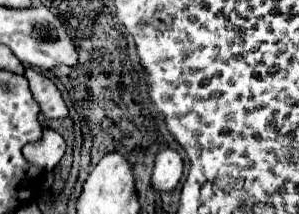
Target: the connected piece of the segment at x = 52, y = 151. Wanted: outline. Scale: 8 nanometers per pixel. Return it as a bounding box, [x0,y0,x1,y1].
[23,127,65,173]

